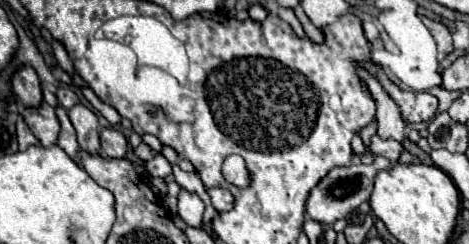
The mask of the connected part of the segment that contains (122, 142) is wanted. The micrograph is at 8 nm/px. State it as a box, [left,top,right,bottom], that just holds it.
[101,128,127,158]

